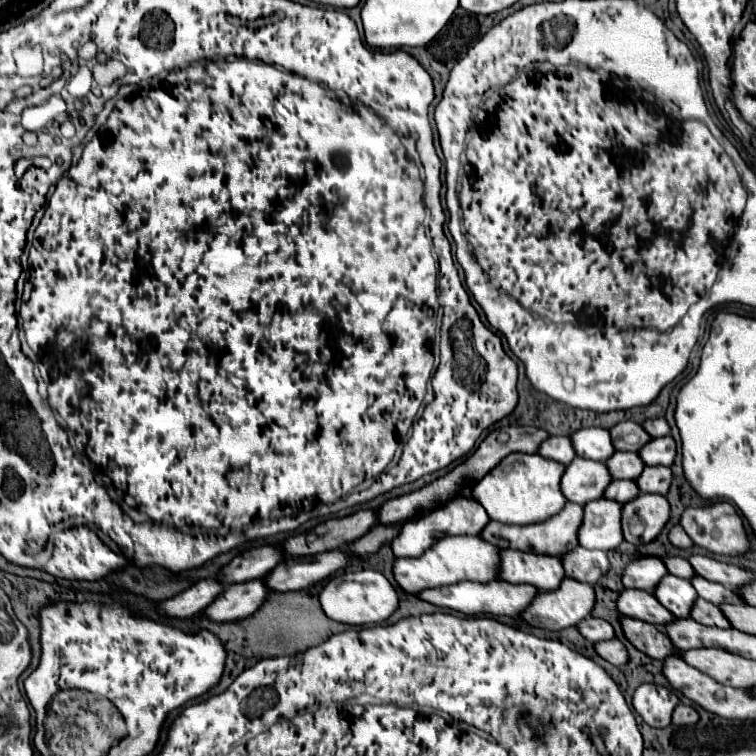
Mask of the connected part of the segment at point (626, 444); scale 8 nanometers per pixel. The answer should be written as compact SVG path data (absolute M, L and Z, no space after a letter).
M634 421L618 423L608 431L616 451L638 451L646 441L650 441L650 435L646 435L646 431L642 431L642 427Z

